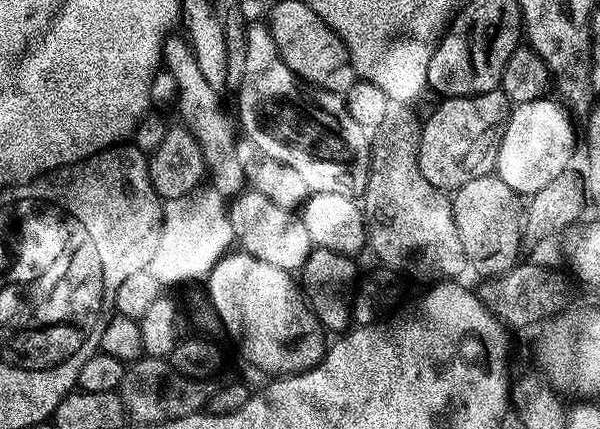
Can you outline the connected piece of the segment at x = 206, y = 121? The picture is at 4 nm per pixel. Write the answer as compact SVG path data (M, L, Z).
M169 35L164 42L162 53L163 67L178 81L178 98L176 108L182 119L183 127L188 128L198 142L204 154L204 167L207 179L213 188L225 198L235 198L245 191L246 188L246 168L244 172L244 160L240 157L240 148L236 145L236 132L234 120L228 117L228 112L224 109L221 93L216 92L213 87L206 82L205 75L202 74L201 67L198 66L198 58L192 45L183 35Z

